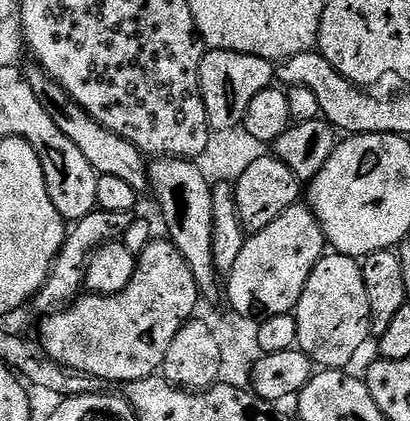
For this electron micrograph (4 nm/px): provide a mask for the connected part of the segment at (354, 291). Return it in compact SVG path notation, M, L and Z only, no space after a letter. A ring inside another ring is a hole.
M328 252L314 272L310 272L310 280L306 280L306 288L294 311L298 324L296 344L317 367L329 370L348 368L372 334L370 300L366 300L366 284L360 267L357 259Z

